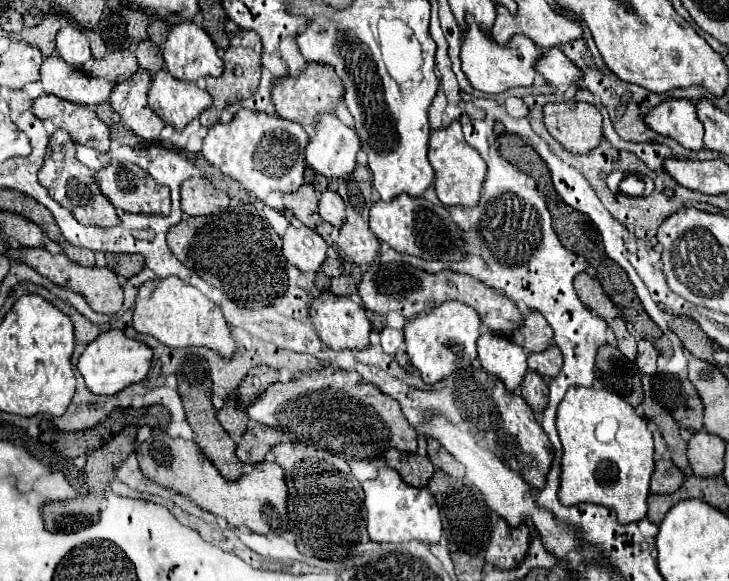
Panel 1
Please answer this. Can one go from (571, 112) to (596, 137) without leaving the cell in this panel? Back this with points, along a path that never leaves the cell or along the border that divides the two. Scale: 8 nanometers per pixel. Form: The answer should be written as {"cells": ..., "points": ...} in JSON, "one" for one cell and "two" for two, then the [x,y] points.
{"cells":"one","points":[[579,129]]}

